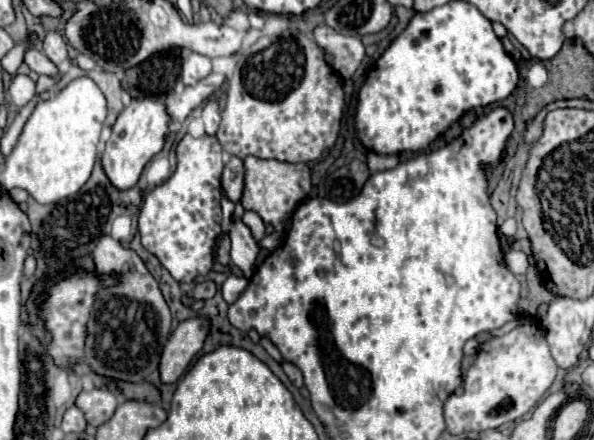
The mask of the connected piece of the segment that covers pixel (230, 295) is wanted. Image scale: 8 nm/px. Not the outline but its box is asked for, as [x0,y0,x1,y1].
[222,276,248,304]

